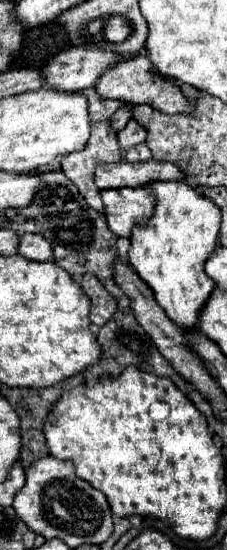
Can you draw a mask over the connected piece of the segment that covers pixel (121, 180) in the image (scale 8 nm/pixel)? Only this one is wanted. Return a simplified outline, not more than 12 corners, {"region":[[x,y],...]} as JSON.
{"region":[[169,162],[99,164],[95,184],[105,188],[183,180]]}

